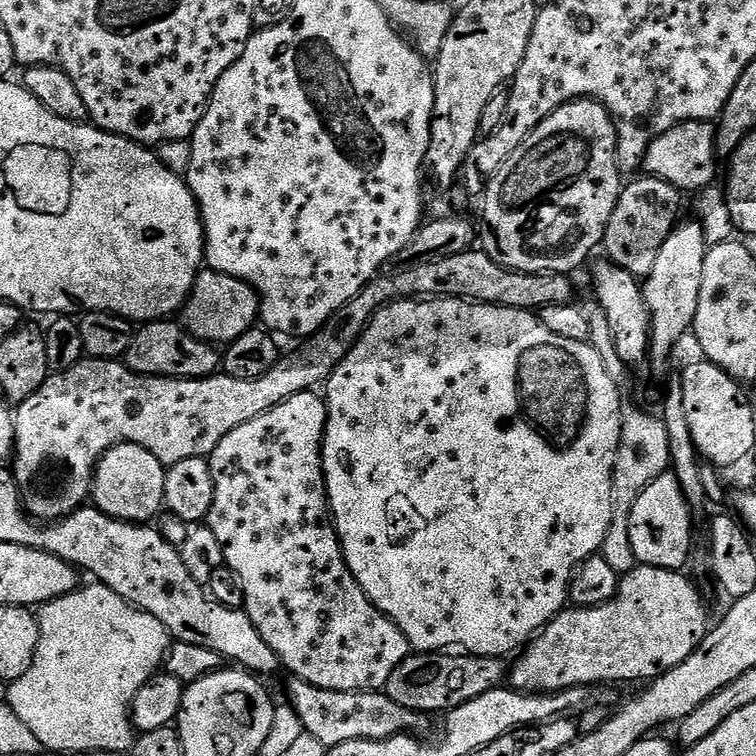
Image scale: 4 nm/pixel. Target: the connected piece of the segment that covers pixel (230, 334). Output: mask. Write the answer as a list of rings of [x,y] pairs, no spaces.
[[[202,270],[196,275],[196,285],[184,302],[182,317],[188,331],[199,340],[207,340],[213,346],[227,346],[254,327],[259,311],[260,297],[245,280]]]

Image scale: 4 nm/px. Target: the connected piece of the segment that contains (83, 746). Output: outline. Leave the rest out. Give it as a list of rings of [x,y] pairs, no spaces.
[[[92,582],[89,588],[77,587],[76,591],[70,594],[59,596],[58,599],[51,600],[48,604],[39,605],[36,621],[40,627],[40,637],[38,638],[38,650],[34,654],[34,662],[30,666],[30,670],[26,670],[26,674],[22,674],[22,678],[9,683],[7,707],[11,708],[14,714],[18,714],[18,718],[22,718],[22,722],[26,722],[26,726],[30,726],[34,738],[38,738],[41,749],[48,751],[49,748],[52,752],[127,753],[134,743],[132,704],[135,702],[135,696],[161,671],[170,651],[170,637],[166,626],[162,626],[162,622],[158,622],[158,618],[146,614],[141,608],[128,604],[121,596],[114,594],[114,590],[110,590],[105,584],[99,582]]]

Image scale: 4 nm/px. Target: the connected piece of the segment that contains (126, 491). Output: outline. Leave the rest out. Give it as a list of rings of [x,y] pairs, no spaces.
[[[119,444],[109,448],[94,469],[91,499],[108,516],[133,522],[152,522],[165,507],[166,465],[158,462],[148,448],[137,444]]]

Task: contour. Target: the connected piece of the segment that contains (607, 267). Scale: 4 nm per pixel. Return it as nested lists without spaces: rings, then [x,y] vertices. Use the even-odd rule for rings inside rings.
[[[607,258],[592,268],[592,288],[596,291],[599,311],[606,314],[606,322],[610,322],[610,334],[614,334],[614,346],[618,346],[618,358],[629,366],[635,366],[649,359],[650,337],[652,334],[651,313],[646,306],[644,289],[641,281],[631,276],[622,266],[612,263]]]

